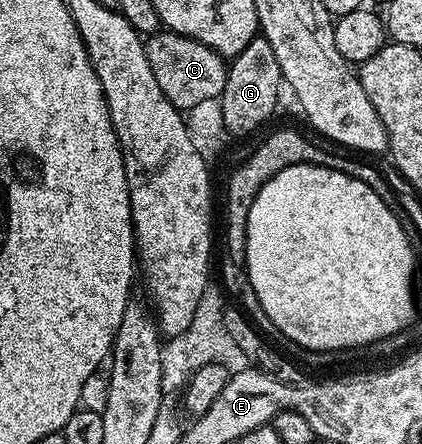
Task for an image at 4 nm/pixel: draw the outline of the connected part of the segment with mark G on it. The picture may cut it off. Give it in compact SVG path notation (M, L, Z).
M261 34L254 37L238 56L229 61L221 102L224 126L227 133L254 132L278 108L278 91L283 91L284 81L276 53Z

